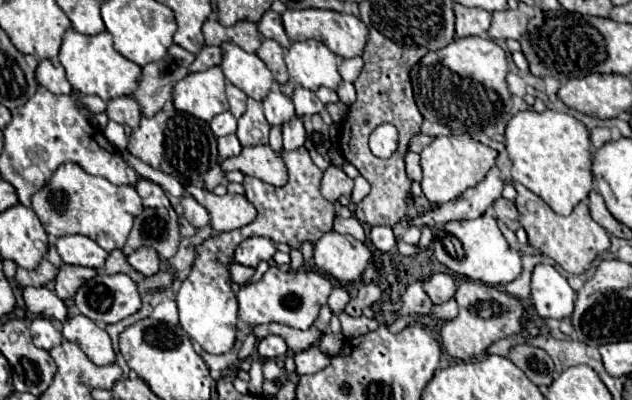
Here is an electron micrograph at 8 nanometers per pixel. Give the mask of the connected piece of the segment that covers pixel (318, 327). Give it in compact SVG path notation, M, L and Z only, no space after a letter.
M323 306L323 310L319 312L319 318L307 330L287 328L285 324L261 324L261 326L253 326L253 334L259 340L267 338L271 334L277 334L287 342L287 346L293 352L303 352L303 350L311 348L321 338L321 334L325 334L325 330L329 328L329 318L331 318L331 310L329 310L329 306Z

